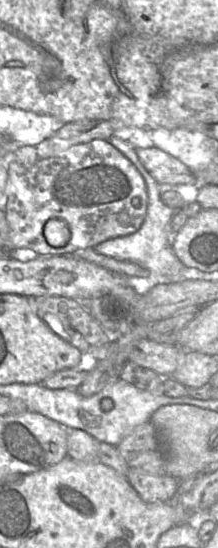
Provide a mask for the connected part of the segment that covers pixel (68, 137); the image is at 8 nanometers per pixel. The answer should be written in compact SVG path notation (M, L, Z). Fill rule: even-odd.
M80 121L67 123L51 137L54 152L62 152L77 144L90 141L110 140L114 136L117 125L110 121Z

